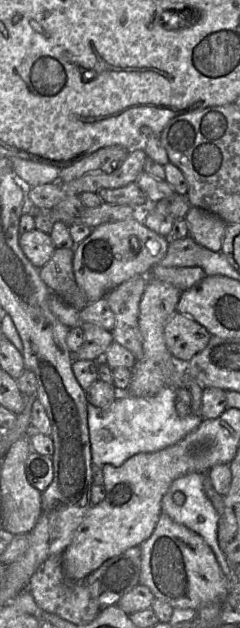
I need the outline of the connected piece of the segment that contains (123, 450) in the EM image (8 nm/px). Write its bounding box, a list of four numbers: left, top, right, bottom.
[88,387,204,466]

